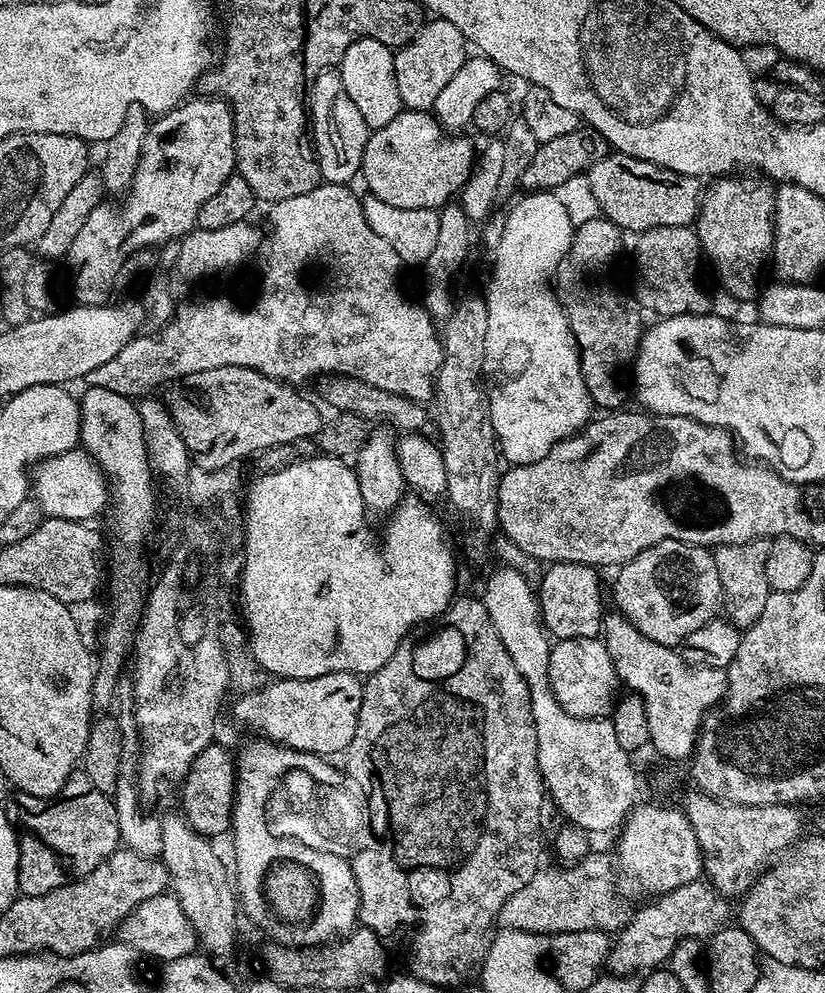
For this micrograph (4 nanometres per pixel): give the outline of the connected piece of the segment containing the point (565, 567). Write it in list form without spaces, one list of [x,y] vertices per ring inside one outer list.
[[[552,562],[538,586],[540,618],[549,637],[559,640],[597,639],[601,635],[606,609],[600,598],[600,576],[591,564]]]

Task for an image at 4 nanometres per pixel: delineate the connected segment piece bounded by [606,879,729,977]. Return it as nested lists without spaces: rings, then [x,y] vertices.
[[[703,879],[690,882],[686,886],[678,886],[673,892],[665,892],[663,896],[655,897],[644,909],[637,911],[625,928],[620,929],[618,935],[611,941],[606,968],[611,975],[631,977],[639,968],[643,970],[656,970],[667,961],[668,957],[676,951],[676,945],[689,938],[711,937],[713,932],[719,932],[724,920],[728,916],[729,901],[721,896],[711,883]]]

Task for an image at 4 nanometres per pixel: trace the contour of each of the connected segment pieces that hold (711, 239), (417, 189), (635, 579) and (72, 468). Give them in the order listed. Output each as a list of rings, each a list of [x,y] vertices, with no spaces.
[[[716,178],[703,189],[700,210],[696,213],[694,231],[700,240],[703,259],[716,271],[720,284],[736,300],[755,301],[760,284],[760,267],[766,264],[772,250],[772,200],[764,188],[751,188],[744,180]]]
[[[401,110],[386,126],[375,129],[366,142],[364,157],[360,163],[362,180],[368,183],[367,191],[373,196],[390,202],[402,210],[430,208],[439,210],[453,199],[468,181],[474,167],[474,148],[464,134],[449,134],[440,126],[440,121],[428,110]]]
[[[663,540],[638,554],[629,564],[619,565],[612,596],[616,599],[615,611],[630,621],[648,640],[669,646],[683,645],[684,639],[694,630],[706,626],[717,615],[720,600],[724,596],[722,582],[718,578],[718,566],[714,566],[712,552],[699,544],[683,544],[680,540]]]
[[[83,450],[60,453],[37,463],[30,492],[45,517],[53,516],[63,520],[92,522],[110,504],[110,488],[104,473],[100,471],[99,464]]]

